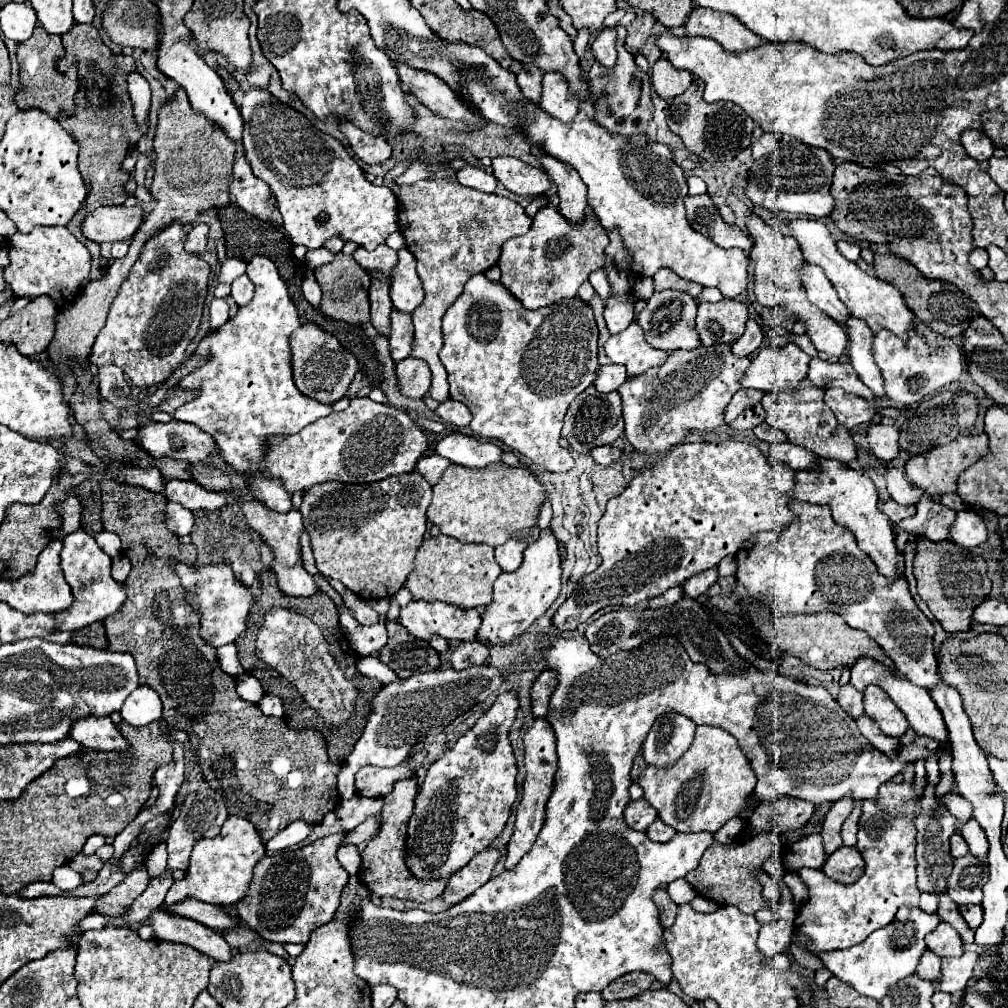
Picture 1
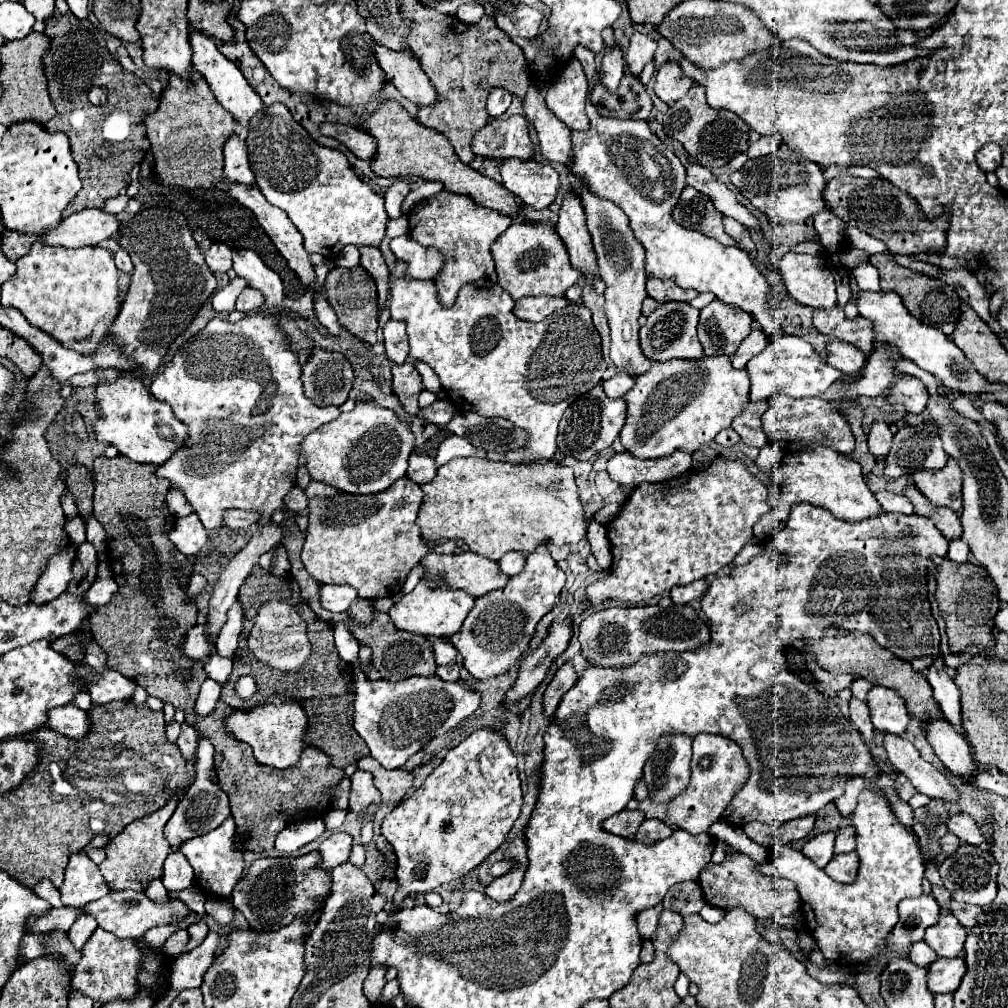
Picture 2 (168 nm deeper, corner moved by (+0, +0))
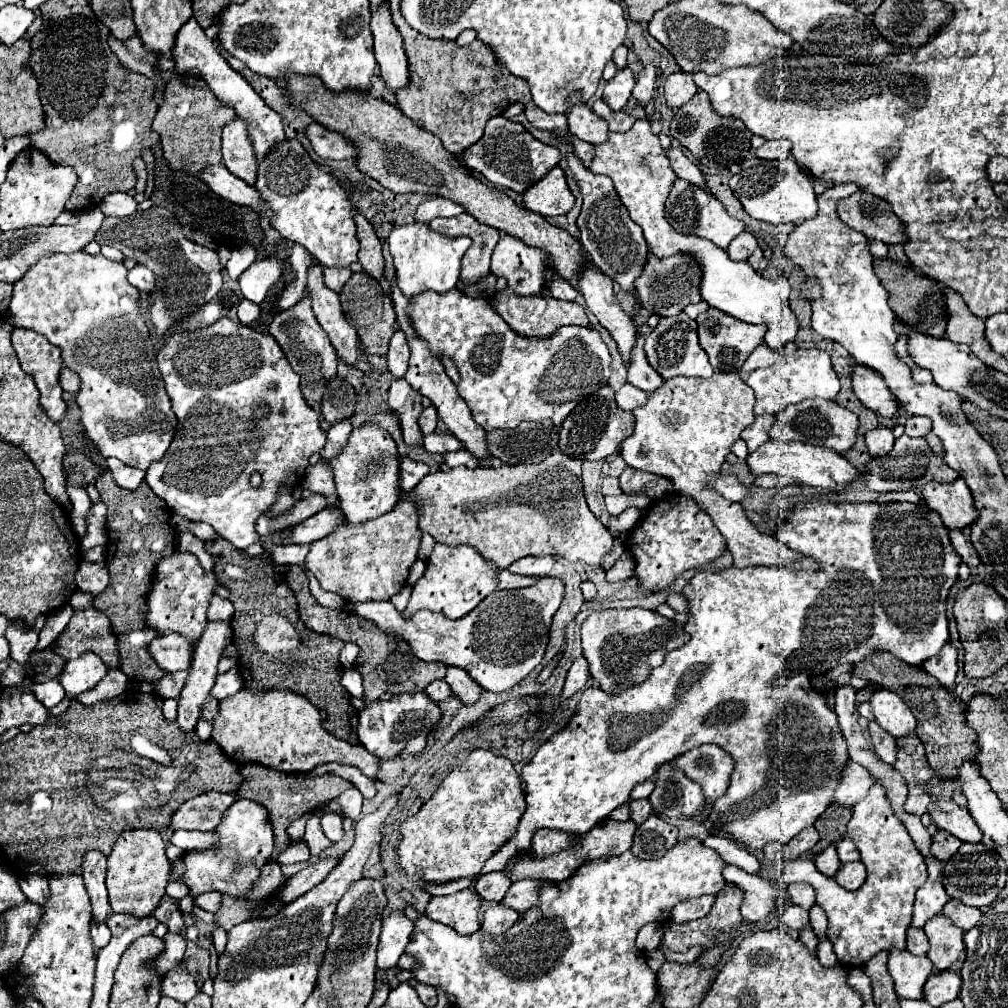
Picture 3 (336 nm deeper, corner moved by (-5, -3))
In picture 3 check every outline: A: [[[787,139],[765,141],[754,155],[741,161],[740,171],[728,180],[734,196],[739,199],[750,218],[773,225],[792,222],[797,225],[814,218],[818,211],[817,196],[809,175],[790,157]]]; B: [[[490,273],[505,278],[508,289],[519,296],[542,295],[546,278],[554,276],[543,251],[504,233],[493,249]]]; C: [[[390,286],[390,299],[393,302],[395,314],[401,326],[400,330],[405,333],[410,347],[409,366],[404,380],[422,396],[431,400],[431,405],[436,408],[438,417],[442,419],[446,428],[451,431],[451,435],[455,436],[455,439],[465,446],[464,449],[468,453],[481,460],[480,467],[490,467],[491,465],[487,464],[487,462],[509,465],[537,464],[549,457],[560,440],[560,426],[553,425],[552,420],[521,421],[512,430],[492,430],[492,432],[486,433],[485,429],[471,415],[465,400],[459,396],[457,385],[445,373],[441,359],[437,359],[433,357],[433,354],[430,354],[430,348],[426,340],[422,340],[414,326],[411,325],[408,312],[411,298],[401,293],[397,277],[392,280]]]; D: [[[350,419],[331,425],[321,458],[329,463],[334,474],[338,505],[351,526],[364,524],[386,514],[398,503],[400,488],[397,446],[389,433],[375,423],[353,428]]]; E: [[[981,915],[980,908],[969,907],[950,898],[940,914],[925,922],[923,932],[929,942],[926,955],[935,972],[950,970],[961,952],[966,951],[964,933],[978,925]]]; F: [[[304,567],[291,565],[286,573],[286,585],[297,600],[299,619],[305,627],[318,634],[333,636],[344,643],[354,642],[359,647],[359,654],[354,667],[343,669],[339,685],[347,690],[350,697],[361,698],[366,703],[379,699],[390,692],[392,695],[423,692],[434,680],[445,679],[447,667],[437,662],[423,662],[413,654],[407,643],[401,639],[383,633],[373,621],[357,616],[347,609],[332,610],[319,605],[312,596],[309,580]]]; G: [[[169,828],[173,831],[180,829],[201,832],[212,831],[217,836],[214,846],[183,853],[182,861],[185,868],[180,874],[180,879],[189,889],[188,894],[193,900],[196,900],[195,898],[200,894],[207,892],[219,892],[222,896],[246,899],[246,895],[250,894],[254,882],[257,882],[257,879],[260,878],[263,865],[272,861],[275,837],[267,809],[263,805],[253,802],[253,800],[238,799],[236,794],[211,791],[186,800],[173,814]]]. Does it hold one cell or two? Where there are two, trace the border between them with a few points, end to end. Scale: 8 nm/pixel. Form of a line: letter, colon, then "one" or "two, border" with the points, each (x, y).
A: two, border (753, 155), (765, 160), (790, 158)
B: one
C: two, border (486, 433), (485, 441), (494, 461)
D: two, border (354, 429), (350, 432), (342, 450), (327, 461)
E: two, border (940, 913), (946, 915), (964, 932)
F: two, border (354, 666), (354, 669), (361, 676), (363, 699)
G: two, border (237, 798), (223, 813), (220, 822), (211, 830)

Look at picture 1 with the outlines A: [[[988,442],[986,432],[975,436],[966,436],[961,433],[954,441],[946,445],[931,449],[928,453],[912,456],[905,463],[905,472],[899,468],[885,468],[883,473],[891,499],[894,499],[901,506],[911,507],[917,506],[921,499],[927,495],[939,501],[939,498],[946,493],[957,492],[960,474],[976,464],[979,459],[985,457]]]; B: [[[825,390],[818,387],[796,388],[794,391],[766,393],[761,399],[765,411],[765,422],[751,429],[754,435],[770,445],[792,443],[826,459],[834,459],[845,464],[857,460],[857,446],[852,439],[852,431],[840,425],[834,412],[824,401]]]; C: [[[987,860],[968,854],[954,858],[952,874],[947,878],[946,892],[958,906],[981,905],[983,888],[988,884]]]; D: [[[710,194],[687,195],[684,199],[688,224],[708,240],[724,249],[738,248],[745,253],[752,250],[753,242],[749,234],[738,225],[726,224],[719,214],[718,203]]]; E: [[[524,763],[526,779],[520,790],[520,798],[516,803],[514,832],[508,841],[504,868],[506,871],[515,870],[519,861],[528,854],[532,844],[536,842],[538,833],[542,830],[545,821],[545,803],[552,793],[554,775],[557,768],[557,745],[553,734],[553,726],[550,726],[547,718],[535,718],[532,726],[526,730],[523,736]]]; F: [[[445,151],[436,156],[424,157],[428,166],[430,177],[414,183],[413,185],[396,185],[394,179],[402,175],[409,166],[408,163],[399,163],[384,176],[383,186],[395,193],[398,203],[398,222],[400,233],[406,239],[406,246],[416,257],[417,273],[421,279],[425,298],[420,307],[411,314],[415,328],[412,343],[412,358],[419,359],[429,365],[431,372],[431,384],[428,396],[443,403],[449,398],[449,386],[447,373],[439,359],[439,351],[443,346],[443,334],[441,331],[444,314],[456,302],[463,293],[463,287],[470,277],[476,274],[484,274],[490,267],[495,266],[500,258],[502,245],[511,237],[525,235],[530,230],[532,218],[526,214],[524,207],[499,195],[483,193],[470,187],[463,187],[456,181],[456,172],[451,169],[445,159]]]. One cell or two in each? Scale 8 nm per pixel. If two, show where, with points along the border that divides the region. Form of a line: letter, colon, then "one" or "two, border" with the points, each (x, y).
A: two, border (905, 472), (905, 475), (927, 494)
B: two, border (764, 422), (781, 430), (785, 434), (787, 441)
C: one
D: one
E: one
F: one

